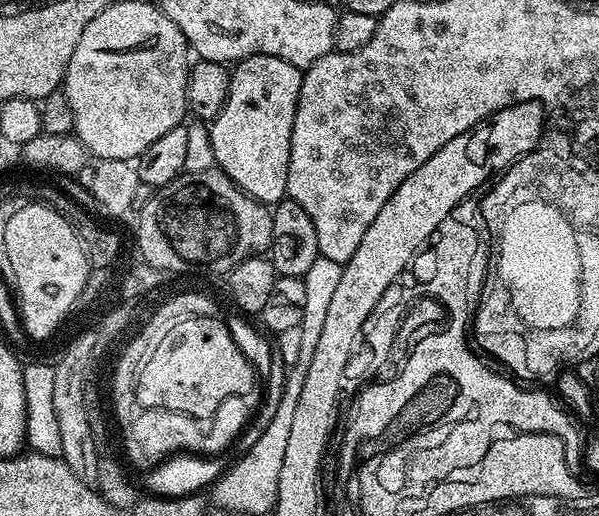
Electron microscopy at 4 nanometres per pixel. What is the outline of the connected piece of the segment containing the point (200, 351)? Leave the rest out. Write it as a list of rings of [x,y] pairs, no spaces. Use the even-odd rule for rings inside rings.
[[[219,317],[183,319],[161,334],[161,344],[142,369],[138,379],[137,398],[145,410],[158,408],[195,418],[206,418],[222,400],[253,392],[254,371],[246,356],[231,338]]]

